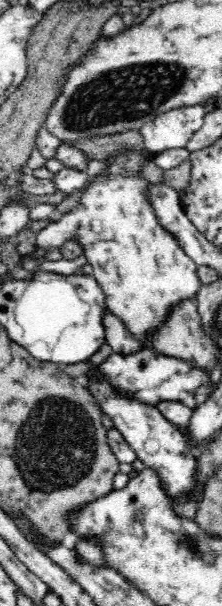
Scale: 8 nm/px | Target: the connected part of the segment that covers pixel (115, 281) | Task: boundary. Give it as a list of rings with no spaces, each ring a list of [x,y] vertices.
[[[123,142],[119,148],[108,152],[103,161],[105,161],[105,168],[97,176],[90,177],[79,194],[76,206],[71,211],[57,214],[56,220],[37,233],[35,250],[19,256],[17,266],[22,266],[21,264],[31,256],[37,257],[39,250],[61,248],[68,242],[79,245],[83,249],[84,258],[87,258],[86,261],[93,268],[95,280],[105,295],[105,304],[126,321],[129,330],[141,341],[141,346],[148,346],[141,334],[148,327],[155,326],[173,302],[197,294],[200,287],[197,276],[198,263],[186,253],[182,243],[178,241],[179,236],[169,232],[165,226],[161,226],[155,214],[155,208],[151,204],[151,185],[154,184],[145,180],[143,176],[145,166],[154,161],[154,154],[147,152],[143,145]]]

